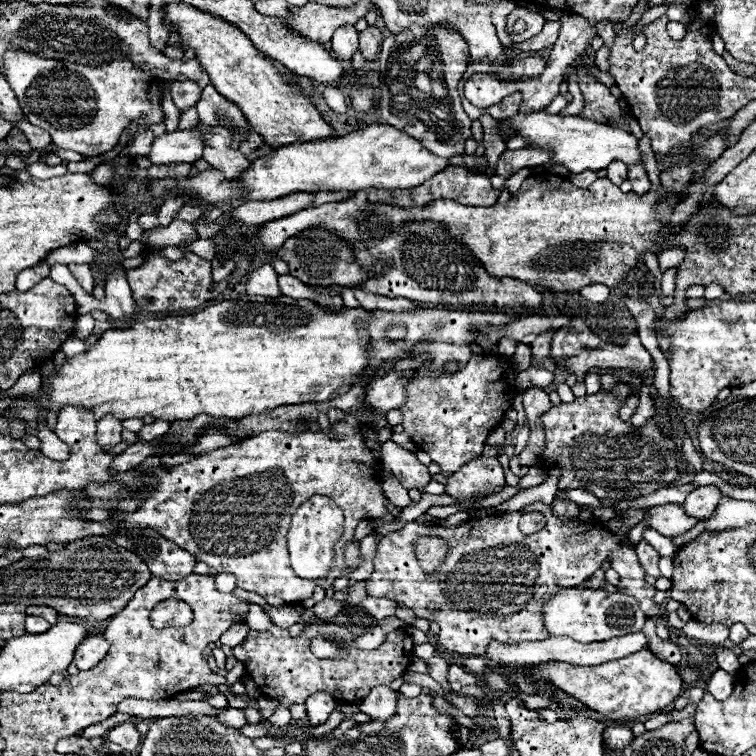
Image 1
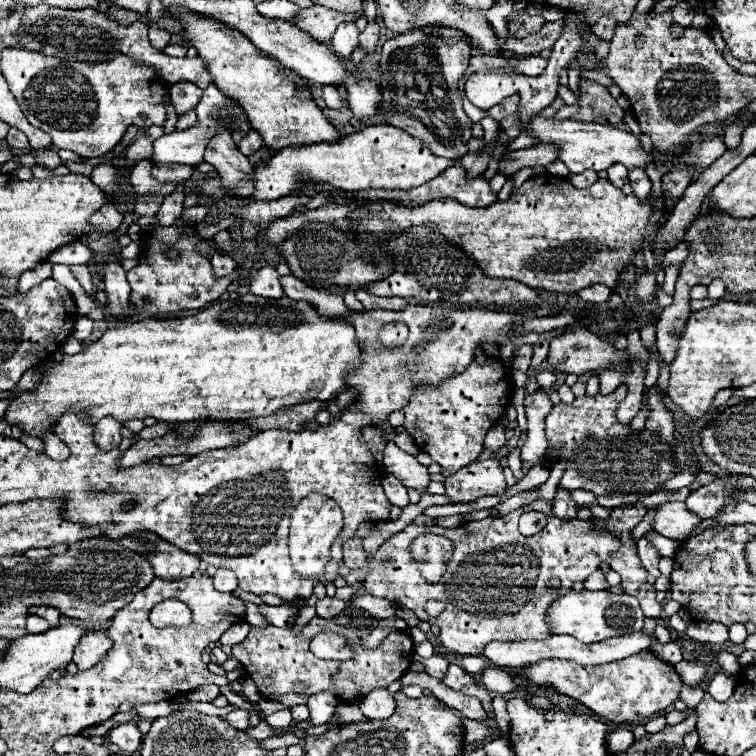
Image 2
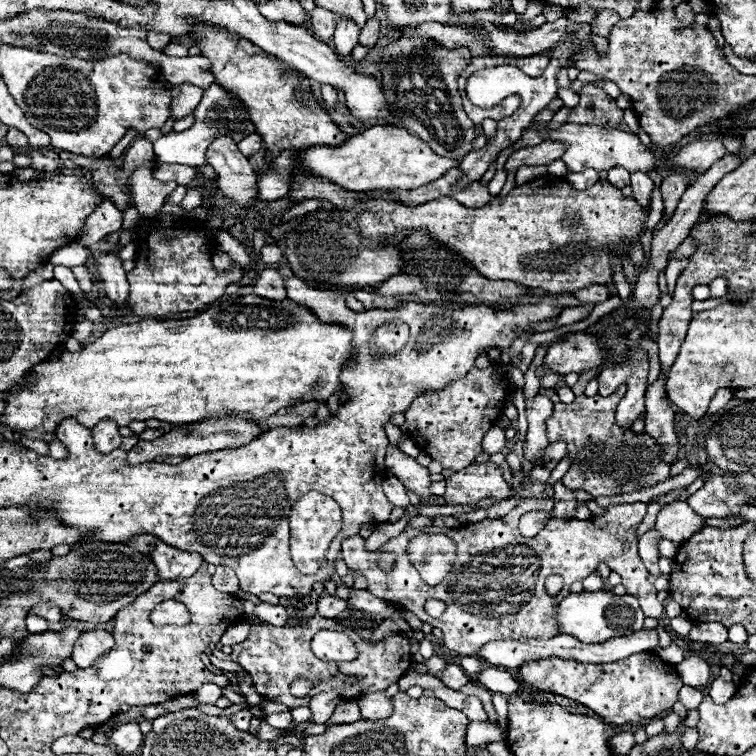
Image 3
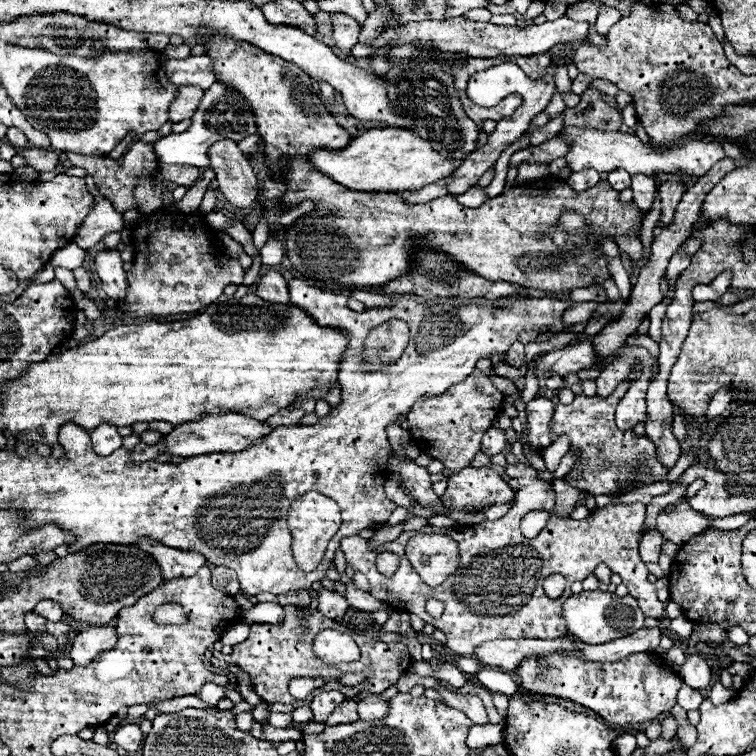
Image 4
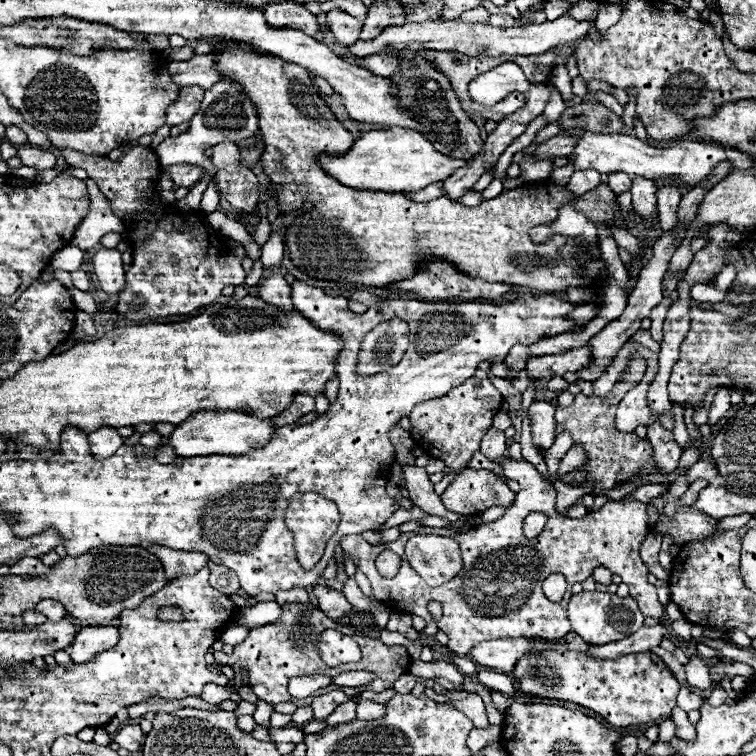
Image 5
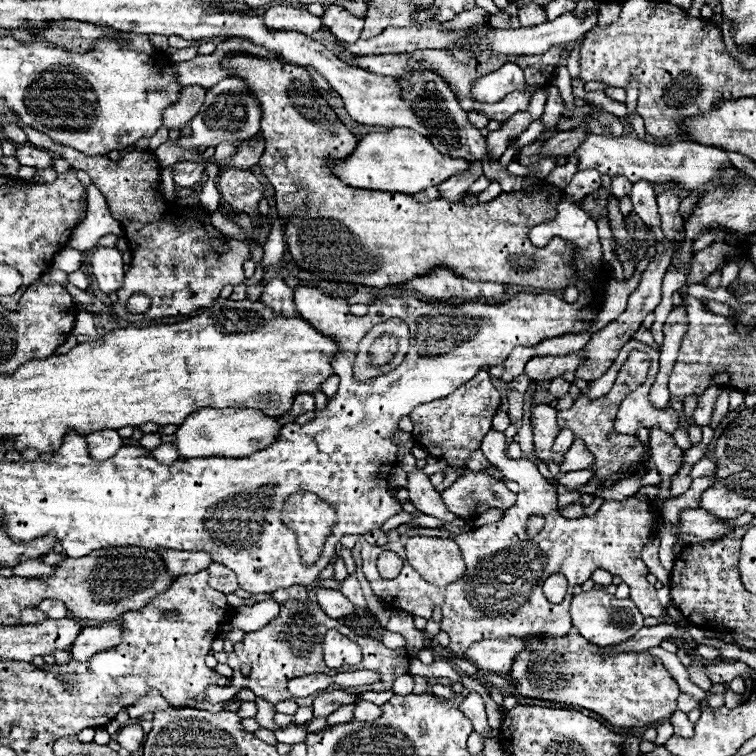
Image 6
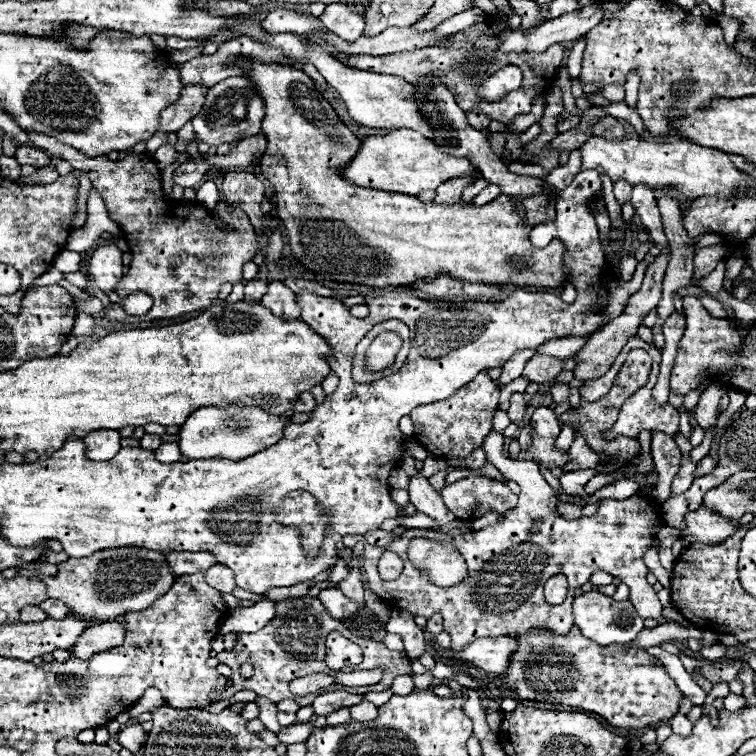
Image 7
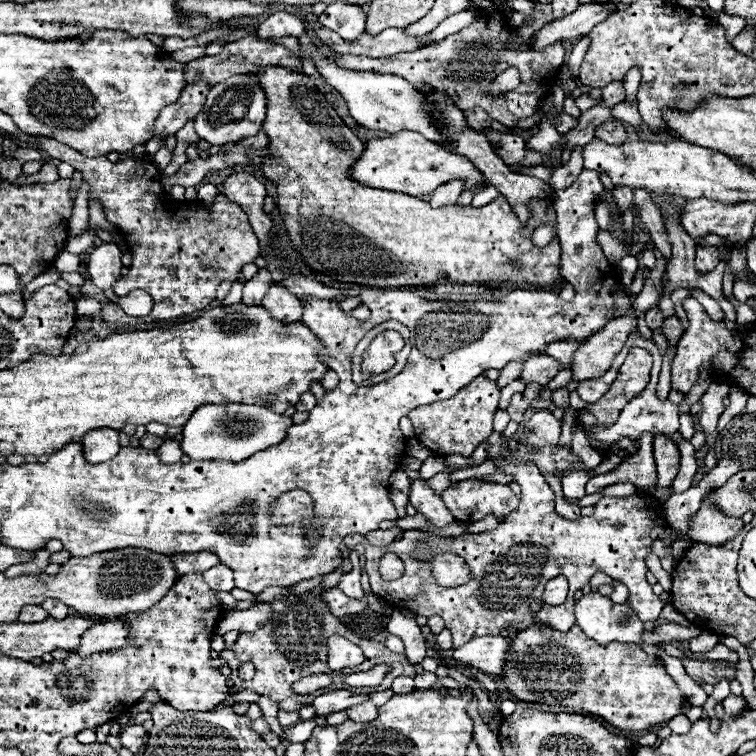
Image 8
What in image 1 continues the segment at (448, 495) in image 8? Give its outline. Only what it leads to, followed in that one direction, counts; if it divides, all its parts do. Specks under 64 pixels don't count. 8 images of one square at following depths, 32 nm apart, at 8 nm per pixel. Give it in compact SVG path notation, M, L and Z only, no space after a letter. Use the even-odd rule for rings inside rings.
M474 458L448 476L446 494L456 500L470 500L482 492L502 492L504 486L504 468L498 458Z

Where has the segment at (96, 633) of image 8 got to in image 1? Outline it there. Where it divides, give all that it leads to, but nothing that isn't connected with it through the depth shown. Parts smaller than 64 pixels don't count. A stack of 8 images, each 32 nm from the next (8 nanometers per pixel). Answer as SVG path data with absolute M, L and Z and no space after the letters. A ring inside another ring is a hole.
M90 634L76 648L74 664L78 666L78 670L94 668L104 658L108 648L110 648L110 642L104 640L104 634Z

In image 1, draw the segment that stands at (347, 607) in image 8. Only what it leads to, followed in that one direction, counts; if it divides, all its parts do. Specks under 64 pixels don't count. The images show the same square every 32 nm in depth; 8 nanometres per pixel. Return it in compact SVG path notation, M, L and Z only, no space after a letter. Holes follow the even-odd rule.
M324 598L322 602L316 602L312 610L314 610L314 614L316 614L318 618L328 620L328 618L334 618L342 608L344 608L344 602L334 600L334 598Z

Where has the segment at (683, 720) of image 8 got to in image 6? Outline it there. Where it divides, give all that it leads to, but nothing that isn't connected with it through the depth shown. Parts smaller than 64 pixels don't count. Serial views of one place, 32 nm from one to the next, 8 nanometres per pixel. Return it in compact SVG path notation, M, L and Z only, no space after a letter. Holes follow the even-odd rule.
M674 712L672 714L672 718L670 718L670 724L674 726L674 734L678 734L678 736L684 736L684 738L690 738L692 734L694 734L694 724L688 720L688 716L684 714L684 712ZM682 728L686 728L686 730L682 730Z

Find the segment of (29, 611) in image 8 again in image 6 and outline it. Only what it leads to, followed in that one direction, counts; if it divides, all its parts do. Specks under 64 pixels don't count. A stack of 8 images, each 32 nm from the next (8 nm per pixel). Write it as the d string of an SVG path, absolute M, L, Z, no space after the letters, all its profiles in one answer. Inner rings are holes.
M24 608L22 610L22 624L38 624L42 620L46 620L46 616L38 608Z

